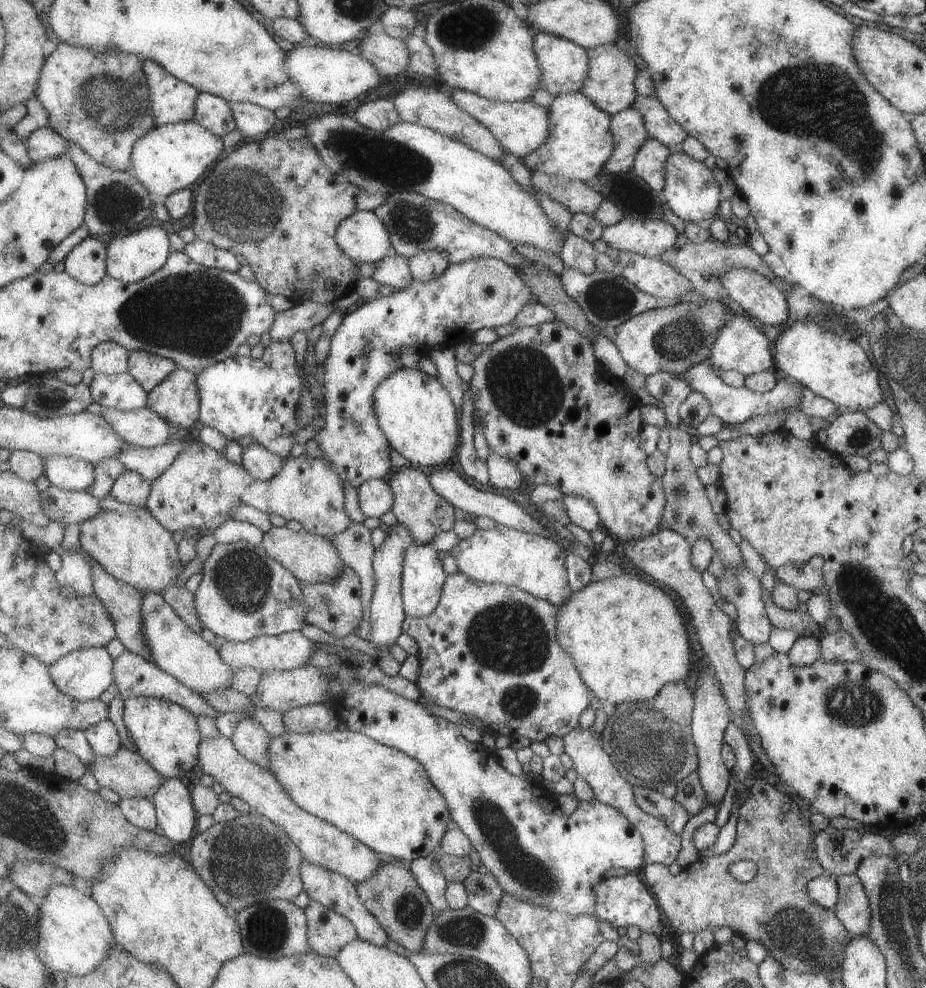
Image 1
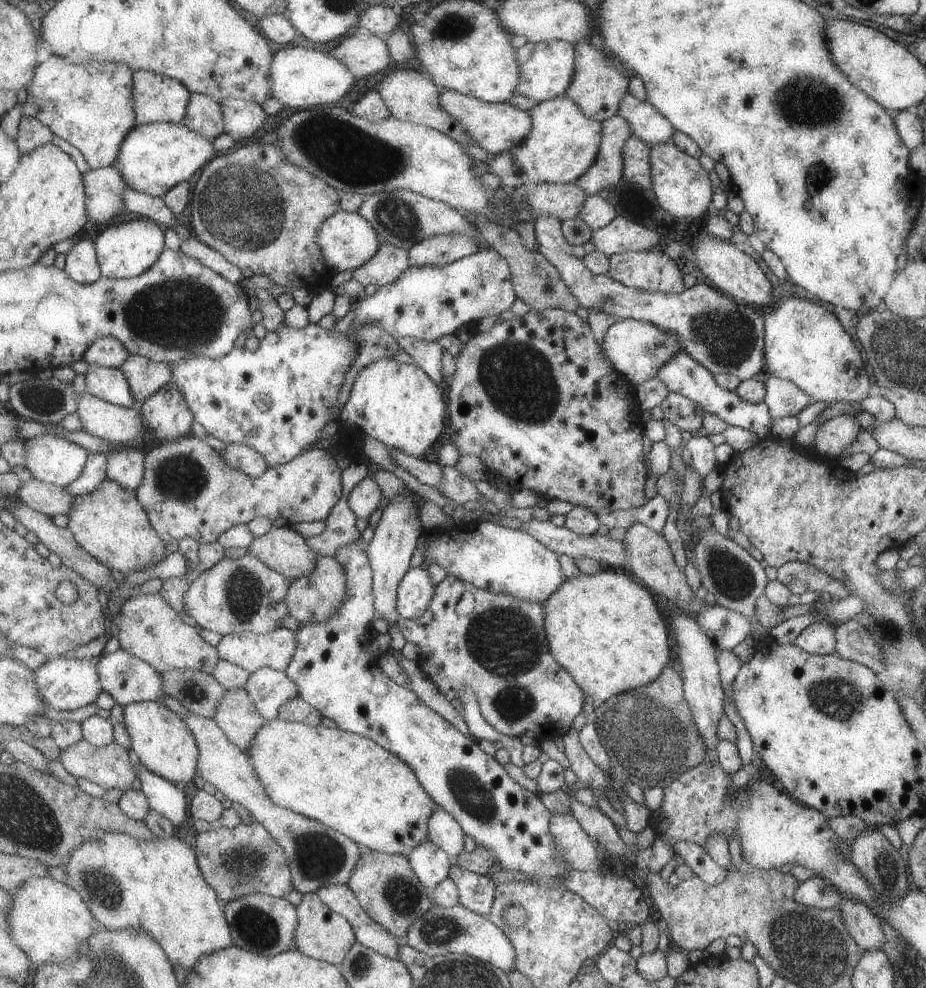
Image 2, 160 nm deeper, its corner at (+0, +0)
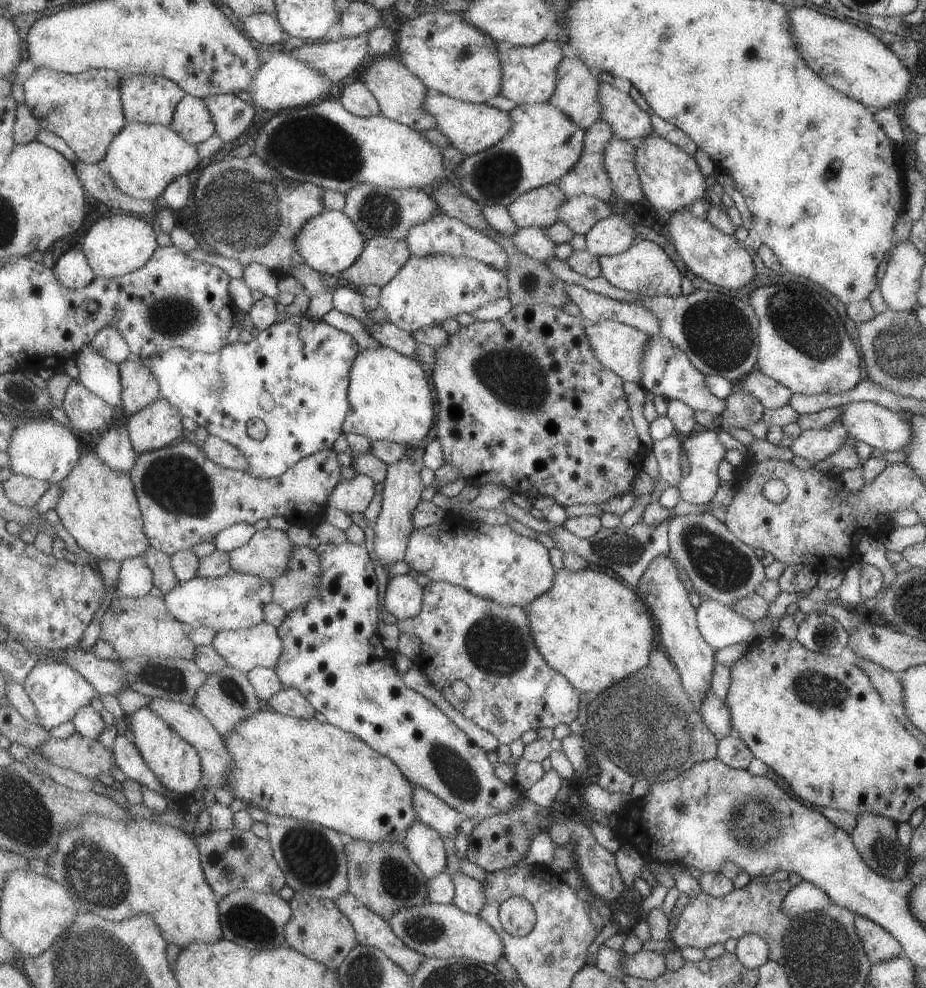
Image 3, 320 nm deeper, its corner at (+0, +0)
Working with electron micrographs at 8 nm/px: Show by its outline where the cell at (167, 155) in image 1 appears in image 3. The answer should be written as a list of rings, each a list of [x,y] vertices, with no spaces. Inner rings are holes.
[[[129,123],[111,142],[104,162],[121,192],[135,199],[159,202],[170,184],[197,168],[201,160],[197,146],[186,142],[172,127]]]

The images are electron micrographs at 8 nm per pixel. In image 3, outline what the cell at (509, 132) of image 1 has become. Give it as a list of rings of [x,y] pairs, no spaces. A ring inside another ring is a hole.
[[[438,91],[430,93],[426,108],[429,114],[438,119],[441,133],[446,137],[447,144],[458,149],[462,154],[469,156],[489,150],[499,144],[514,129],[515,122],[510,112],[503,112],[488,106],[485,103],[473,103],[440,94]]]

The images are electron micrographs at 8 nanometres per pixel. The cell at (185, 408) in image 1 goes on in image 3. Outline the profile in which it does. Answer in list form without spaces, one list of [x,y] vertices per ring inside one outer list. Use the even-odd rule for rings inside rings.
[[[161,398],[138,414],[127,417],[128,430],[135,450],[140,454],[166,448],[183,436],[183,412]]]

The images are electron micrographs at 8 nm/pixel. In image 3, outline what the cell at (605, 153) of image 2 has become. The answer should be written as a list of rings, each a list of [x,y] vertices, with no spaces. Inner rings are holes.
[[[597,120],[586,129],[584,149],[578,164],[554,183],[568,198],[586,195],[607,202],[614,194],[603,168],[603,148],[611,138],[616,137],[607,122]]]

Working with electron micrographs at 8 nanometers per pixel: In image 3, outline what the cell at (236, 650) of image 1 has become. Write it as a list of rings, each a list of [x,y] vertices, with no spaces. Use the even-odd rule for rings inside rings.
[[[269,622],[249,629],[218,632],[213,647],[234,668],[249,673],[258,667],[276,669],[282,661],[285,642]]]

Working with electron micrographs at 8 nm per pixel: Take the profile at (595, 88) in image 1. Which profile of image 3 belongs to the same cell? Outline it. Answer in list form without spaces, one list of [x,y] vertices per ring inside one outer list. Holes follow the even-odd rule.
[[[563,57],[557,71],[557,89],[548,104],[587,129],[599,119],[599,77],[583,63],[582,58]]]

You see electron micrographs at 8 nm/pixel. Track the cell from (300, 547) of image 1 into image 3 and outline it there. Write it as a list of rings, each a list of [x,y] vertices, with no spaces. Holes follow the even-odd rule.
[[[267,528],[257,531],[245,546],[233,550],[231,564],[234,572],[263,576],[271,581],[287,574],[291,558],[295,552],[295,542],[288,532]]]

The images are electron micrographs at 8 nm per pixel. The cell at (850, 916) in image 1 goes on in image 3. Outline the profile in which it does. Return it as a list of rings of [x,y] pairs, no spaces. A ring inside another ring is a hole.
[[[854,915],[853,928],[870,964],[904,956],[901,955],[899,942],[896,942],[887,930],[883,930],[881,926],[863,916]]]

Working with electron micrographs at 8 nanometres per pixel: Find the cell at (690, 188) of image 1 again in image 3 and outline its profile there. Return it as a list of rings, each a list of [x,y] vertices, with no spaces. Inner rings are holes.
[[[654,133],[635,141],[634,145],[635,170],[639,175],[641,190],[651,207],[657,212],[668,215],[680,209],[689,209],[697,199],[707,198],[709,192],[705,186],[705,177],[699,171],[692,156],[685,154],[683,150]]]

